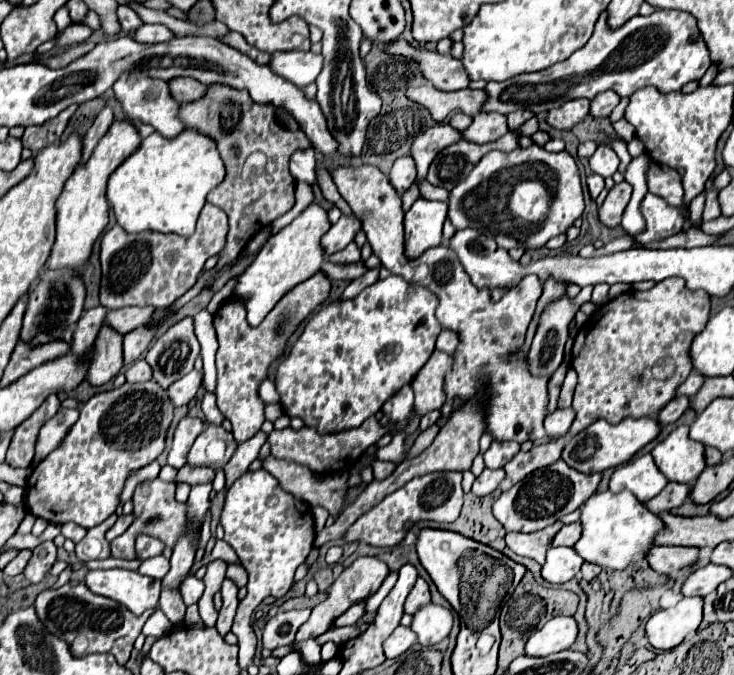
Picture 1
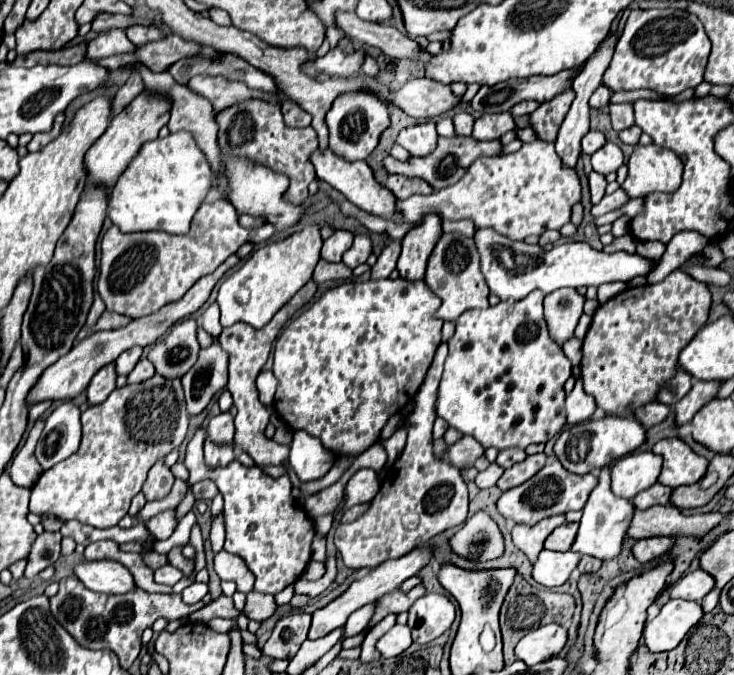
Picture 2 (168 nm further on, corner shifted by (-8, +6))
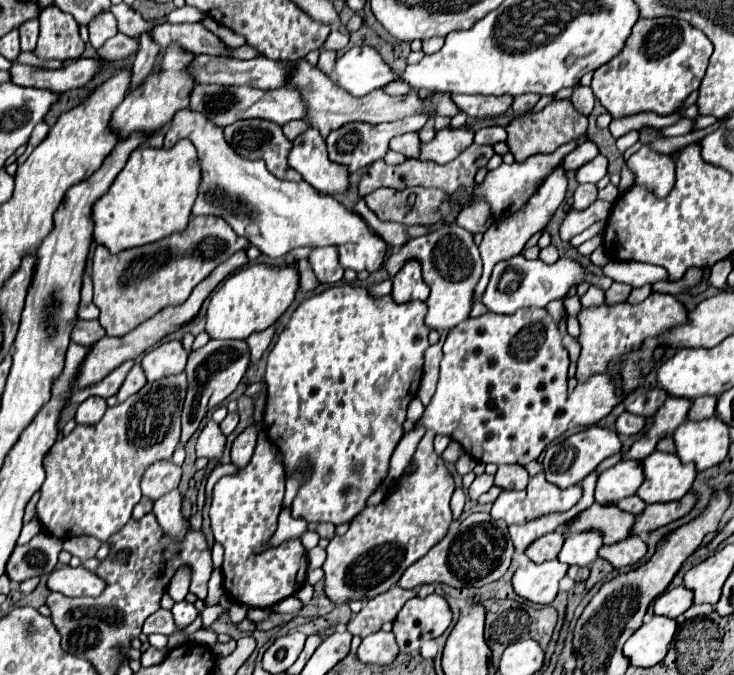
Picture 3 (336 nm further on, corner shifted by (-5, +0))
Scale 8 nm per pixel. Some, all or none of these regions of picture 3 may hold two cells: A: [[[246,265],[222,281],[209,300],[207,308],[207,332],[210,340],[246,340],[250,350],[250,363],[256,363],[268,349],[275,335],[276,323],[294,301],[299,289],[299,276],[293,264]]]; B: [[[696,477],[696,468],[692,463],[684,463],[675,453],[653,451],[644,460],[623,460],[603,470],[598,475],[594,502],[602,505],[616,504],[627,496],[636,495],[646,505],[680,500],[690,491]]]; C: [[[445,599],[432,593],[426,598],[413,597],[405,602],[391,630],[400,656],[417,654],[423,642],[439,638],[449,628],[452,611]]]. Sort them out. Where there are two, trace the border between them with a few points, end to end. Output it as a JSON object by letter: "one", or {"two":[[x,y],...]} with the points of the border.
{"A":{"two":[[275,325],[270,325],[263,330],[254,332],[246,339]]},"B":{"two":[[641,462],[643,478],[635,492],[636,494]]},"C":"one"}

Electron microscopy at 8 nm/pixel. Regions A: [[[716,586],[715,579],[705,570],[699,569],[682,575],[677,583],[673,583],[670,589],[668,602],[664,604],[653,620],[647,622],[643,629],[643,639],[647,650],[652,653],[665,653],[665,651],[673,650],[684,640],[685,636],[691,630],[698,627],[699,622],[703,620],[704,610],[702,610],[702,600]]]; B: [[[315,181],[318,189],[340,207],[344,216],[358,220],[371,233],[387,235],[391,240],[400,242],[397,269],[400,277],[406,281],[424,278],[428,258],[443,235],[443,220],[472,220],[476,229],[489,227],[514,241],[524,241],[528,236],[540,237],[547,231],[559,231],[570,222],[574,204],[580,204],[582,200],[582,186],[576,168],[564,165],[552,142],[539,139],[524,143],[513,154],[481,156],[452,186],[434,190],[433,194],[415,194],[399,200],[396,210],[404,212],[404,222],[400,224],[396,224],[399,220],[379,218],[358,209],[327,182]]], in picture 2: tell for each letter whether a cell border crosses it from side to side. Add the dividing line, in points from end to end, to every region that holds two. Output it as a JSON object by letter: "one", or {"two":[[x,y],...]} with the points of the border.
{"A":{"two":[[671,599],[683,598],[697,599],[699,601]]},"B":{"two":[[443,219],[439,213],[426,213],[404,234],[400,241]]}}

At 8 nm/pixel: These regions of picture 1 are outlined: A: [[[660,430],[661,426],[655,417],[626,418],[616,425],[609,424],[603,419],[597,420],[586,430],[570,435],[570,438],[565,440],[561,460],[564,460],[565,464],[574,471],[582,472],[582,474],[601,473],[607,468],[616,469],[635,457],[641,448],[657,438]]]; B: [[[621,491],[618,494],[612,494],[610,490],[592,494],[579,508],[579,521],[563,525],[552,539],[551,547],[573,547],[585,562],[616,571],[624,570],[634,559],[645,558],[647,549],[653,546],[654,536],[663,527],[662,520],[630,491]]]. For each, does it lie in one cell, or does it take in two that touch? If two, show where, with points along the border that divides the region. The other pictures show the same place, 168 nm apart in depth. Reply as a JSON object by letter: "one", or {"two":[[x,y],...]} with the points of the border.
{"A":"one","B":{"two":[[579,521],[581,533],[573,547]]}}

